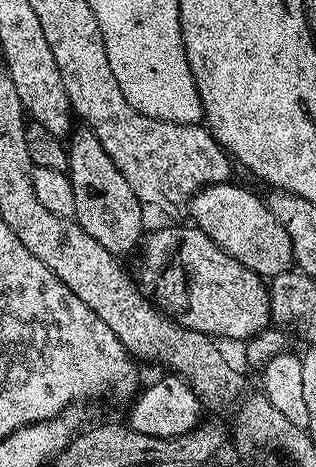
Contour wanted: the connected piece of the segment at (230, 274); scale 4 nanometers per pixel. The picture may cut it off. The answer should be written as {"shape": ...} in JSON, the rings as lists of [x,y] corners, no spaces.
{"shape":[[[195,225],[188,226],[189,227],[161,227],[158,231],[150,230],[148,234],[144,236],[143,246],[139,251],[139,256],[141,255],[140,286],[147,292],[148,298],[152,300],[158,308],[163,309],[165,314],[172,317],[181,327],[195,329],[199,333],[210,337],[216,337],[218,340],[241,339],[241,341],[248,341],[252,339],[252,337],[260,333],[260,331],[268,328],[271,323],[269,317],[269,288],[266,280],[262,278],[262,276],[256,275],[251,269],[247,269],[239,261],[235,261],[235,257],[231,257],[223,249],[219,249],[219,245],[215,245],[211,241],[211,237],[207,237],[207,233],[203,233]]]}

